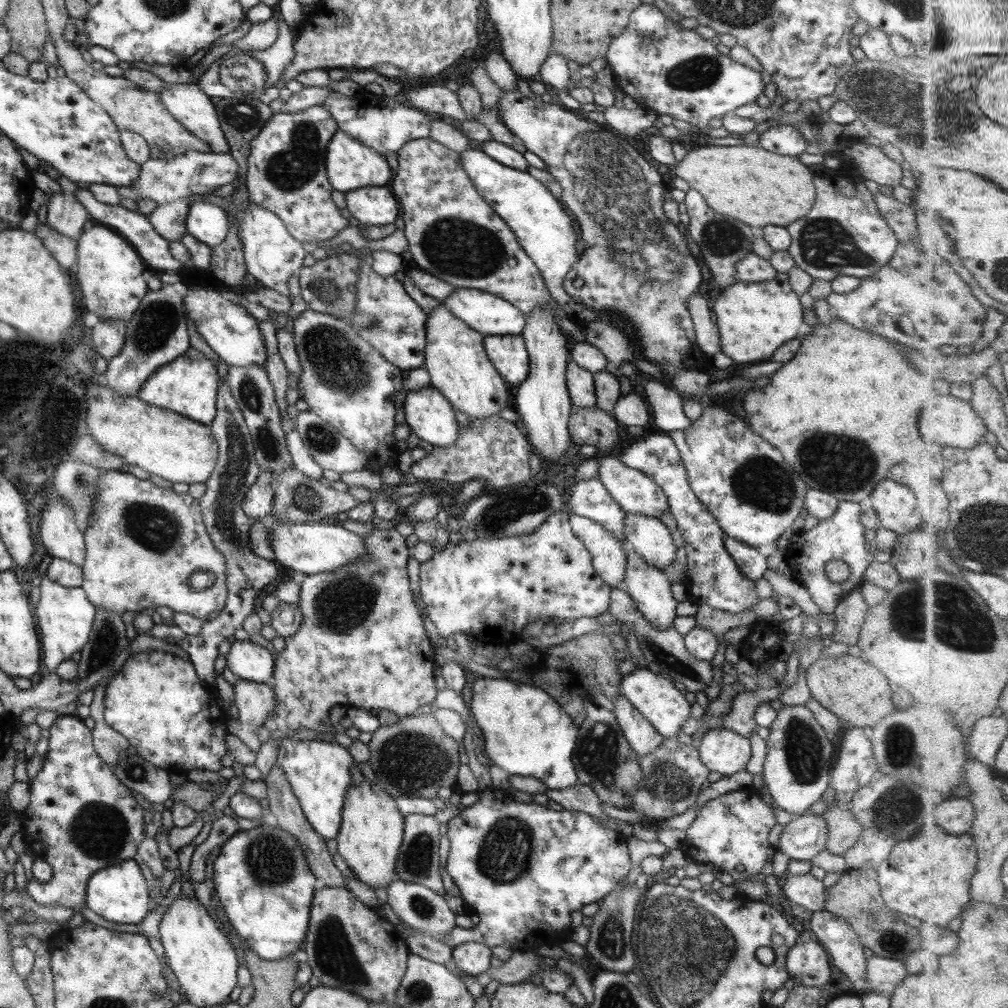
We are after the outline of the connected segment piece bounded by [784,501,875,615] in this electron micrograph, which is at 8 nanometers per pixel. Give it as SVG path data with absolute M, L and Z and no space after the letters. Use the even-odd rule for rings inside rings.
M839 501L839 507L834 512L834 517L820 521L811 530L805 531L802 529L796 532L784 554L789 560L792 570L794 570L791 576L798 579L808 590L812 601L818 605L823 614L832 615L840 600L847 593L862 585L865 570L875 561L866 549L865 527L860 521L863 509L864 503ZM828 560L844 560L846 564L850 564L852 576L846 582L840 582L840 584L830 582L828 576L826 576L826 570L824 570Z

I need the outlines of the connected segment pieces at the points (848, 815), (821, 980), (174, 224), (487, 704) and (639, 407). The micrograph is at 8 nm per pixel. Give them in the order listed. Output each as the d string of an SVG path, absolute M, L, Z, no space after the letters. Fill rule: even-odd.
M830 806L822 816L828 825L828 840L825 848L830 853L843 856L859 839L861 824L856 822L849 807Z
M807 937L787 954L787 969L796 985L820 987L830 978L831 958L818 942Z
M186 197L158 205L150 214L149 221L155 231L169 242L181 241L187 234L186 219L189 204Z
M477 677L472 685L469 710L484 734L486 756L510 775L534 777L550 790L563 789L578 783L572 753L579 727L560 710L544 690L518 686L510 680ZM546 708L550 710L546 714ZM556 712L560 714L556 718ZM544 714L544 716L542 716Z
M632 390L625 395L621 395L615 404L612 415L620 424L646 427L652 424L648 407L647 402L644 402L644 400Z

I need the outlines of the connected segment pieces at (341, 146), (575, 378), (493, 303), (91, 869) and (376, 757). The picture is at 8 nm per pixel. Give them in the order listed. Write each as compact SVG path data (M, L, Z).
M340 130L333 132L327 146L326 168L333 190L344 193L364 187L385 187L392 178L392 170L384 156Z
M572 359L568 361L566 369L567 387L571 401L579 407L594 407L596 402L593 373L582 368Z
M454 289L442 303L464 325L484 336L520 335L526 326L526 317L512 303L483 290Z
M61 715L56 718L55 722L49 728L49 749L45 755L44 764L37 774L33 778L33 781L29 781L30 790L30 804L22 812L22 834L24 834L24 842L26 848L33 850L33 854L36 858L44 859L53 868L53 875L48 882L40 883L36 880L28 880L26 887L26 893L31 896L31 899L40 906L63 906L64 908L77 908L77 906L83 906L86 904L86 891L89 878L99 870L120 864L126 860L134 859L138 845L146 837L146 826L143 819L143 808L140 807L136 799L132 796L130 788L126 786L112 771L112 769L96 754L93 747L93 734L88 730L85 722L73 715Z
M412 714L401 717L396 724L377 728L368 743L371 757L369 762L375 772L377 783L392 798L414 797L432 799L442 786L453 787L460 768L460 744L450 738L438 724L436 717L430 714Z

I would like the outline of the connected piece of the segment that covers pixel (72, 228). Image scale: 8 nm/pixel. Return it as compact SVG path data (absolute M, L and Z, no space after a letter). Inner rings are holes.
M61 190L53 194L47 204L47 224L71 239L76 240L81 235L89 217L89 212L75 193Z

